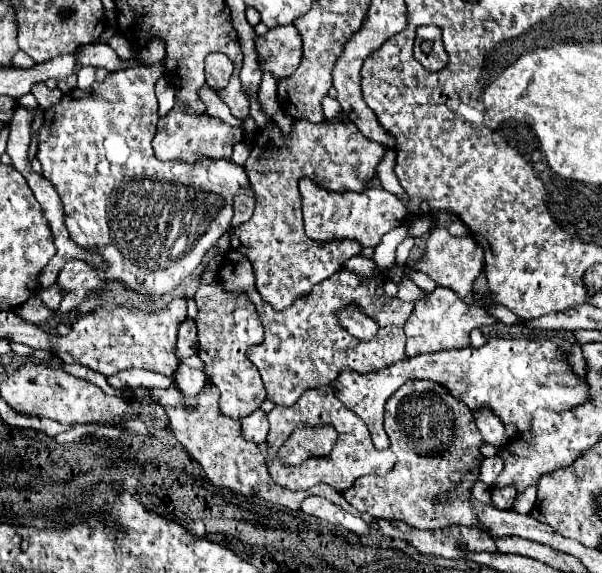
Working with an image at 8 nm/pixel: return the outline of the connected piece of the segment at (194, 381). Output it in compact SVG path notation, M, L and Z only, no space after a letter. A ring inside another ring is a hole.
M179 365L177 373L175 373L175 385L181 387L181 393L183 393L181 403L185 407L197 405L197 395L205 387L205 383L207 383L207 377L203 371L191 369L187 365Z

